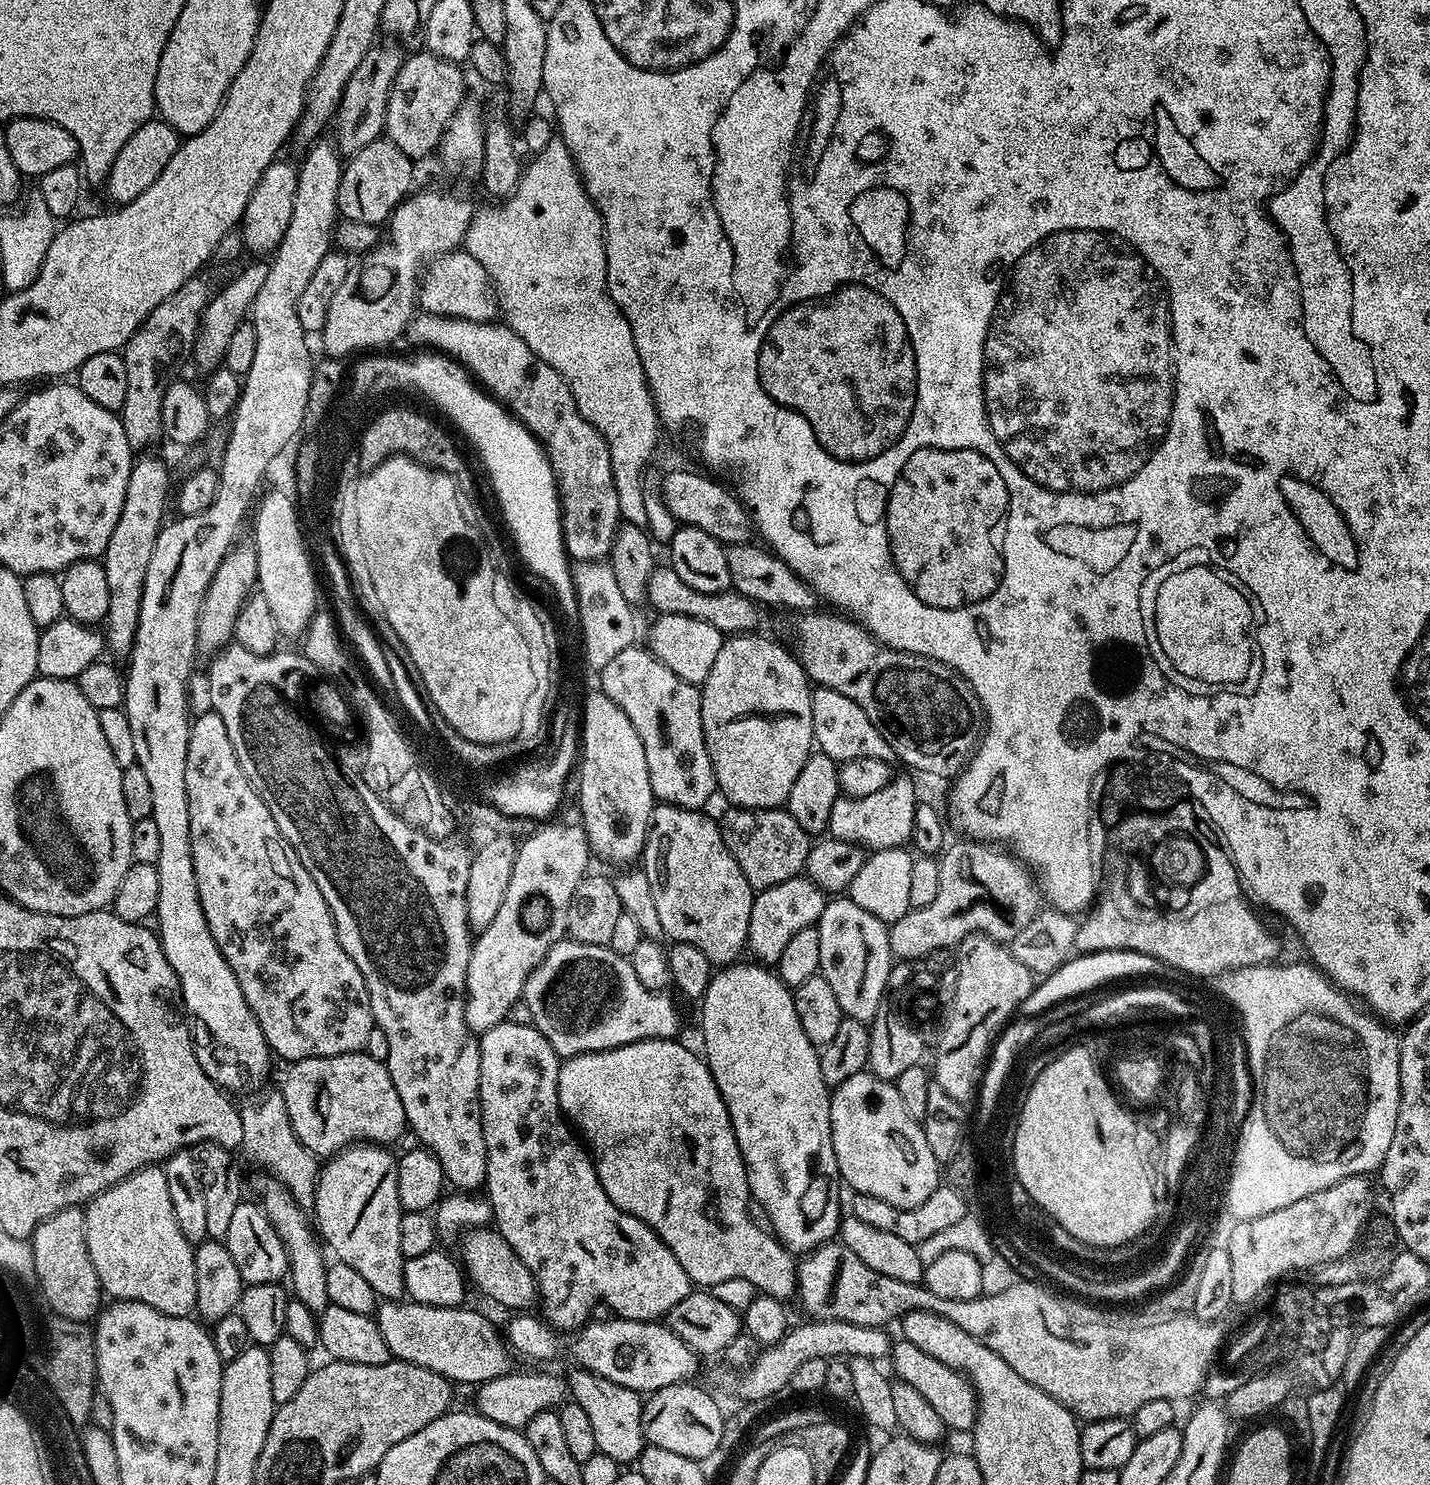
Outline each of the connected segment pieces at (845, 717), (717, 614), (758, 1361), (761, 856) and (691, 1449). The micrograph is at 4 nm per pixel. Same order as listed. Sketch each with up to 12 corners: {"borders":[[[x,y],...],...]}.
{"borders":[[[813,687],[812,739],[832,760],[893,759],[858,702]],[[657,566],[647,603],[725,634],[752,634],[761,605],[735,590],[702,594]],[[812,1318],[789,1327],[739,1375],[740,1402],[787,1389],[802,1362],[892,1351],[884,1328]],[[735,806],[720,833],[753,890],[804,872],[810,837],[783,807]],[[685,1382],[651,1393],[640,1421],[651,1447],[700,1461],[726,1416]]]}

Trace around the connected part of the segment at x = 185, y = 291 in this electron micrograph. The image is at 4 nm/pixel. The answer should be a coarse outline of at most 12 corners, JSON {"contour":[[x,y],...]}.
{"contour":[[204,274],[158,302],[125,342],[126,442],[164,436],[168,360],[193,351],[214,295]]}

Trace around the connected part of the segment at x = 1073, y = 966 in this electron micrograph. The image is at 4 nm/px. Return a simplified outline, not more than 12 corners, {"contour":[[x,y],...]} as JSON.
{"contour":[[1138,951],[1073,955],[1021,1002],[1036,1016],[1108,982],[1152,972]]}

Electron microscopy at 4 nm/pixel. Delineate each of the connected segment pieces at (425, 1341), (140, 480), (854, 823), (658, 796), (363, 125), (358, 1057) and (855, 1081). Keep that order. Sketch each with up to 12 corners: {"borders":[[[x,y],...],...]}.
{"borders":[[[384,1300],[395,1359],[479,1386],[513,1371],[501,1329],[468,1307]],[[132,461],[102,563],[109,653],[132,650],[154,542],[170,504],[168,468]],[[910,780],[837,798],[828,832],[868,850],[912,839]],[[647,647],[598,672],[630,718],[652,795],[703,809],[717,791],[700,688]],[[395,39],[366,51],[335,112],[353,156],[385,135],[386,102],[406,56]],[[294,1060],[282,1085],[298,1142],[331,1158],[406,1132],[385,1061]],[[895,1083],[831,1089],[841,1181],[922,1206],[942,1166]]]}

